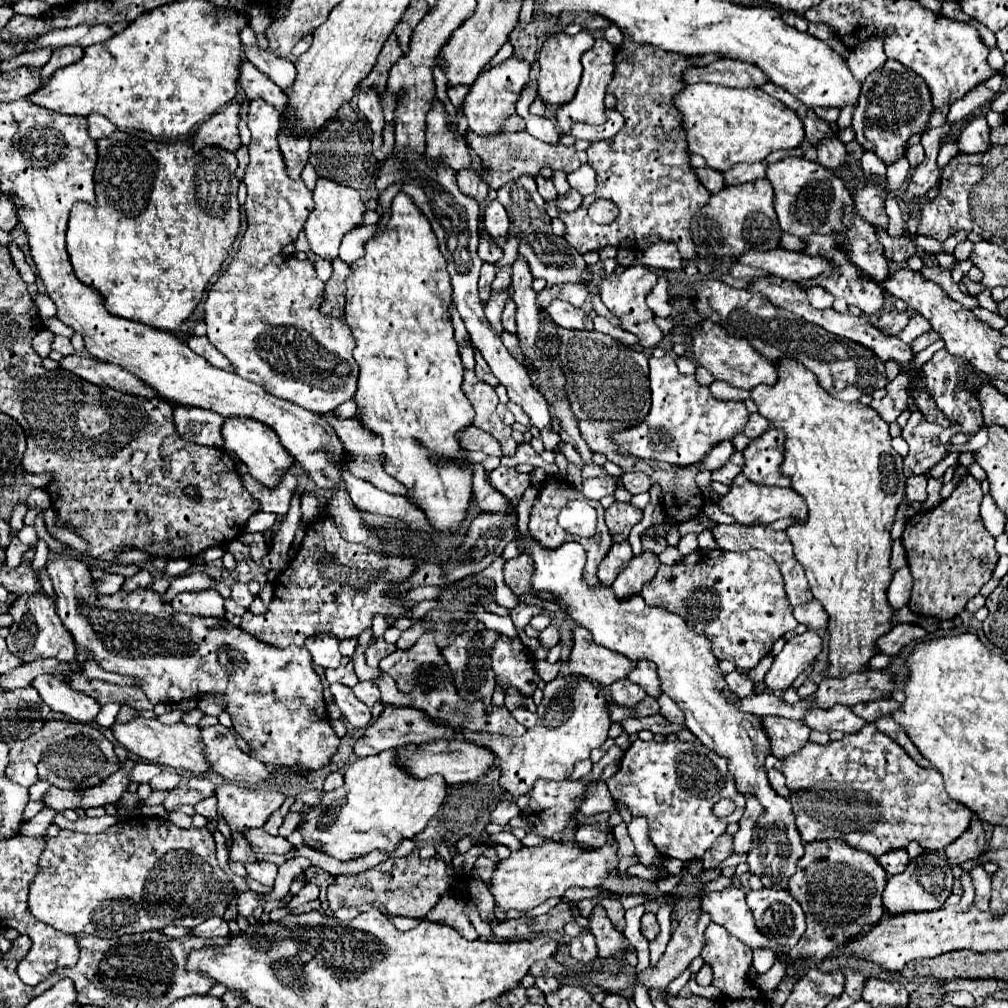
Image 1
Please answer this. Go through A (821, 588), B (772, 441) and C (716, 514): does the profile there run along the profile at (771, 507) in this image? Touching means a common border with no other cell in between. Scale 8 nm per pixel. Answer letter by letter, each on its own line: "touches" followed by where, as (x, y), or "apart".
A: touches (804, 502)
B: touches (763, 484)
C: touches (726, 513)

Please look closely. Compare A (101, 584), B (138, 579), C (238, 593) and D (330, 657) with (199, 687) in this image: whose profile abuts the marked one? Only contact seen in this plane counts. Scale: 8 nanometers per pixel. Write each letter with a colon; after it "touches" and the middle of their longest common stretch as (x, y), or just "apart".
A: touches (102, 593)
B: touches (136, 589)
C: apart
D: touches (309, 653)

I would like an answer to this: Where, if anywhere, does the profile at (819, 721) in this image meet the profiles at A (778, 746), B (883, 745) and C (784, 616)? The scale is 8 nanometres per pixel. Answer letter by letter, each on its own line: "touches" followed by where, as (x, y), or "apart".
A: touches (803, 725)
B: touches (857, 729)
C: apart

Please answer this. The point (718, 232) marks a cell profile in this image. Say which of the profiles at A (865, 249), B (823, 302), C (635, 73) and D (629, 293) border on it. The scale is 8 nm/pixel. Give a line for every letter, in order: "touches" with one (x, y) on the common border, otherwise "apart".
A: touches (773, 204)
B: apart
C: touches (691, 222)
D: apart

